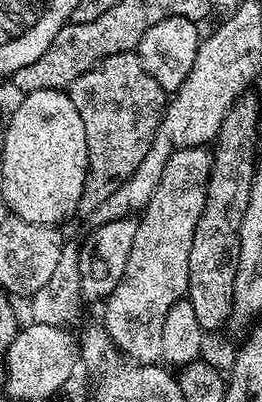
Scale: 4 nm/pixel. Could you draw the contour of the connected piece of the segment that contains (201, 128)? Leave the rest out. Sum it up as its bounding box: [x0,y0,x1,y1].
[90,28,228,226]

